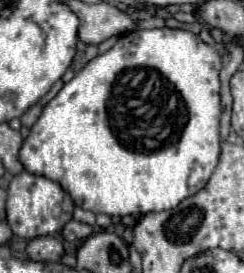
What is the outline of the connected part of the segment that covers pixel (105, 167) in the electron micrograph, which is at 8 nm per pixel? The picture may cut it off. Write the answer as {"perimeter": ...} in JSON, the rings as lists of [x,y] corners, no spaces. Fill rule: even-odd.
{"perimeter":[[[142,29],[126,33],[118,39],[118,43],[98,55],[94,61],[90,61],[82,71],[74,75],[72,81],[68,81],[60,93],[44,107],[40,119],[30,129],[28,139],[24,139],[24,145],[20,149],[20,161],[26,171],[34,171],[34,175],[46,175],[48,179],[54,179],[66,187],[74,203],[82,209],[88,209],[92,213],[106,213],[106,215],[134,215],[134,213],[150,213],[150,211],[170,211],[178,207],[184,199],[198,193],[210,179],[218,155],[220,155],[220,69],[222,69],[222,55],[208,43],[200,41],[198,35],[184,31],[184,29]]]}

